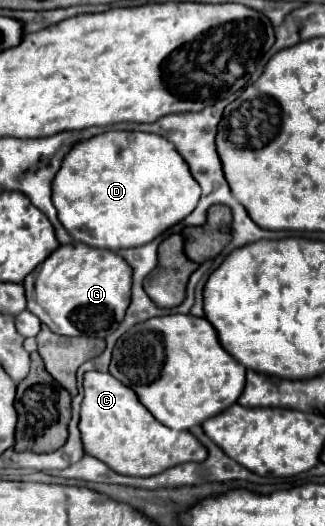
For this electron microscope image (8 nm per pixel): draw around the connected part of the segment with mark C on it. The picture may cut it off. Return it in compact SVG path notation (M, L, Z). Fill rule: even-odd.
M89 371L83 389L85 397L81 403L79 429L85 453L103 461L115 473L151 477L187 461L207 459L207 449L189 431L173 431L155 421L155 417L141 405L135 391L125 387L111 373Z

